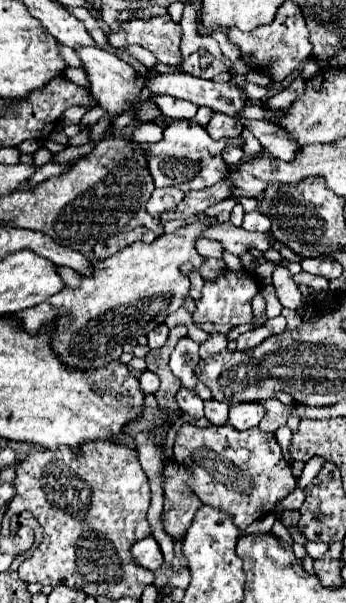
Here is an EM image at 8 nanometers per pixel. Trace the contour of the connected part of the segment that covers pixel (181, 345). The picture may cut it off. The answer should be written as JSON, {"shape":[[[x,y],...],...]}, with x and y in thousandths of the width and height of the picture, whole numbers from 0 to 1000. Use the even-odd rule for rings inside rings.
{"shape":[[[532,559],[532,562],[514,566],[491,590],[486,605],[497,619],[526,632],[532,642],[566,650],[587,665],[607,663],[616,660],[610,648],[561,622],[561,605],[572,599],[578,599],[572,569]]]}

